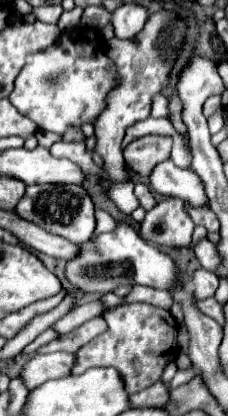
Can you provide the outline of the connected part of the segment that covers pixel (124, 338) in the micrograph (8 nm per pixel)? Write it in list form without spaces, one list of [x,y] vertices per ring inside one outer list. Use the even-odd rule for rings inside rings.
[[[126,304],[118,308],[108,308],[104,314],[108,330],[96,340],[80,348],[76,358],[76,368],[72,374],[84,374],[94,366],[112,366],[124,376],[126,392],[136,394],[162,378],[164,368],[178,356],[178,324],[168,310],[150,306],[150,304]]]

